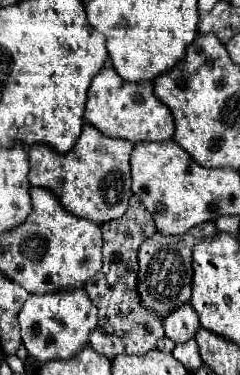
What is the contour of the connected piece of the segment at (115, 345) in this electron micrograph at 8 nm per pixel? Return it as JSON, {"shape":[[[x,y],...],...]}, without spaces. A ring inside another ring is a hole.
{"shape":[[[133,195],[129,207],[121,219],[107,221],[101,225],[103,231],[103,267],[85,285],[87,295],[99,309],[99,325],[91,333],[91,347],[103,357],[117,355],[143,355],[155,349],[157,339],[163,337],[163,321],[139,305],[137,295],[137,249],[139,245],[155,233],[155,223],[151,213]]]}

